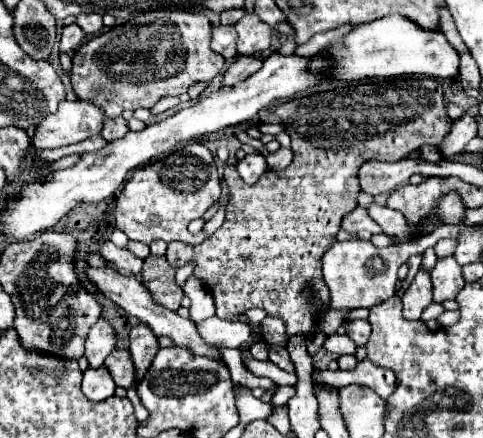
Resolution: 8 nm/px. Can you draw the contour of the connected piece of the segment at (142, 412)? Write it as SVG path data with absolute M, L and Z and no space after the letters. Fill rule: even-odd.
M130 389L130 391L128 391L128 399L130 399L132 405L134 405L134 415L136 415L136 419L138 419L138 421L146 421L150 413L148 413L148 409L142 405L140 397L136 395L136 389Z

